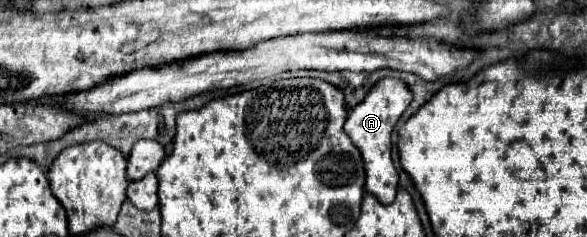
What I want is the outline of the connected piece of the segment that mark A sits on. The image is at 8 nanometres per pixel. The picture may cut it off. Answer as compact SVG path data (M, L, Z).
M382 78L376 82L370 92L364 96L360 104L356 104L348 120L344 124L344 132L350 136L350 140L360 148L362 158L364 158L364 168L366 168L366 190L372 192L382 204L390 204L398 192L398 172L394 168L392 160L392 130L406 110L406 106L412 102L412 92L410 88L398 80L398 78Z

